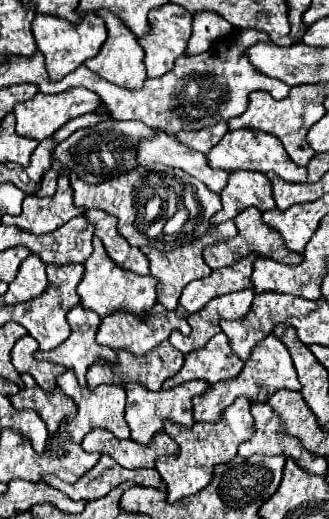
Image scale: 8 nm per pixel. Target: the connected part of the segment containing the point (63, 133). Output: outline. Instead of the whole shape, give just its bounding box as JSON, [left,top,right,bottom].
[55,113,109,141]

